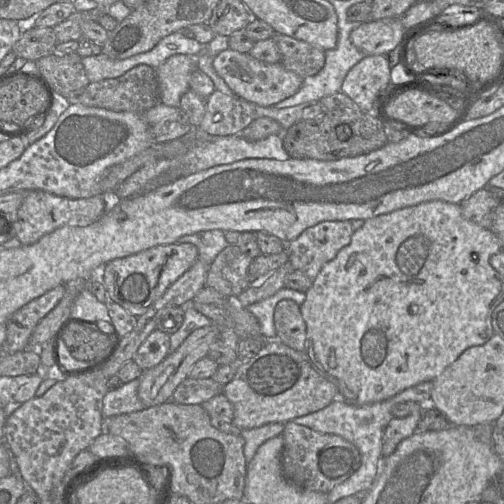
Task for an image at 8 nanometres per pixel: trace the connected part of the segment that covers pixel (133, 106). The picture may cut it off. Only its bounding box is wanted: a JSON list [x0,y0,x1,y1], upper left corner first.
[74,65,160,114]

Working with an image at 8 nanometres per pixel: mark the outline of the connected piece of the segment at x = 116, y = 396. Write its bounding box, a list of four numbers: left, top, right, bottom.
[103,378,146,418]

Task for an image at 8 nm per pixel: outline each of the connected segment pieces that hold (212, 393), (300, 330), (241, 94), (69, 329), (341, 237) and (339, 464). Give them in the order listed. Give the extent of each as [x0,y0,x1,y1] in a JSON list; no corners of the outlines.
[[170,377,223,405],[273,300,306,351],[212,48,304,107],[62,320,117,366],[287,221,354,281],[281,422,361,494]]

